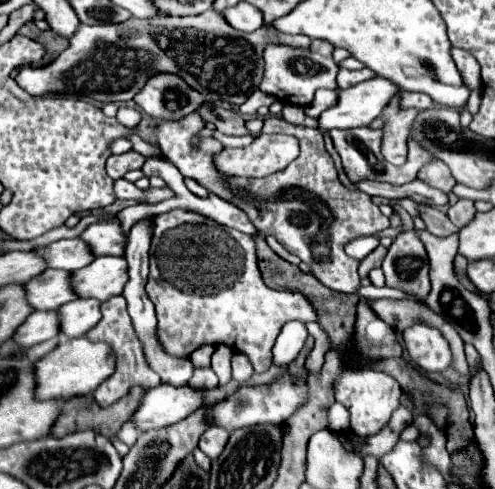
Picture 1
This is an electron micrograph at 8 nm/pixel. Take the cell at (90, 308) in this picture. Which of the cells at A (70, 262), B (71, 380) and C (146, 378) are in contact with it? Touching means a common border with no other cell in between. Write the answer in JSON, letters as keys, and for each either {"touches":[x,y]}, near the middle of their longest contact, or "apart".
{"A":"apart","B":{"touches":[73,338]},"C":{"touches":[98,321]}}

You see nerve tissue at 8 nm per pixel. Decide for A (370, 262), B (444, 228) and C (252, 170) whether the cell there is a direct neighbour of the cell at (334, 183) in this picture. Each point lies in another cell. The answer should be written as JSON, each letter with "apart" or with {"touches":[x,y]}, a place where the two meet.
{"A":{"touches":[357,270]},"B":"apart","C":{"touches":[264,175]}}

